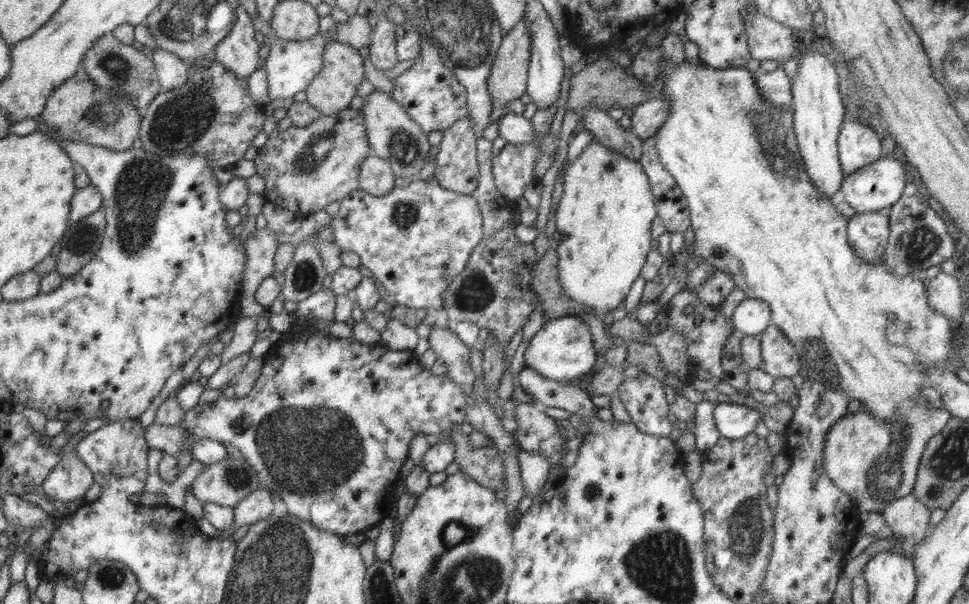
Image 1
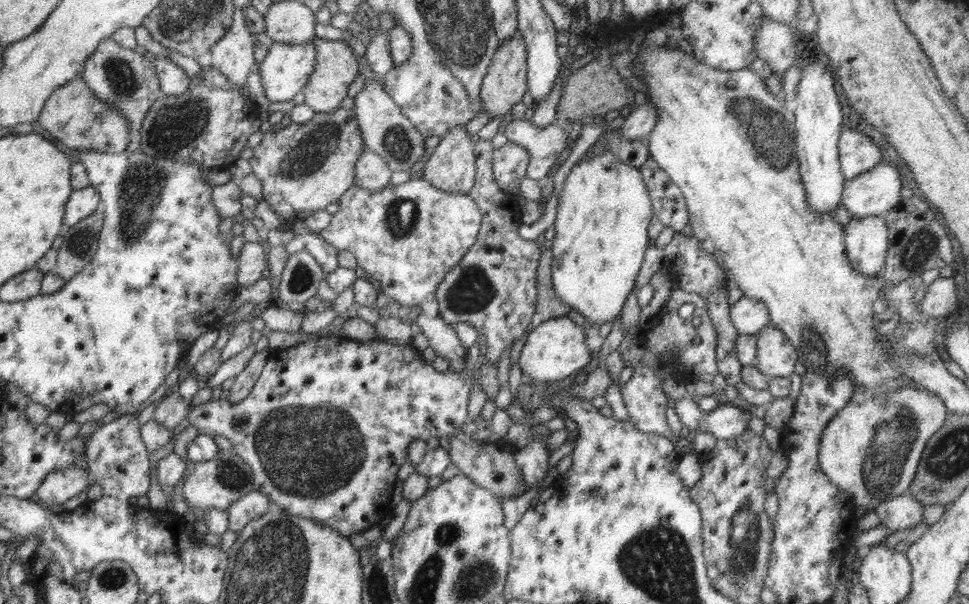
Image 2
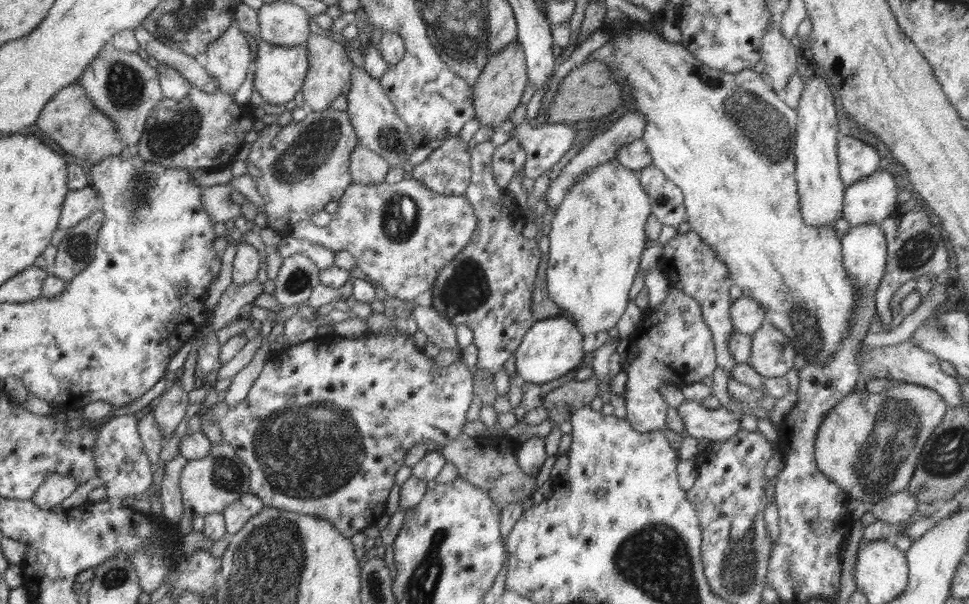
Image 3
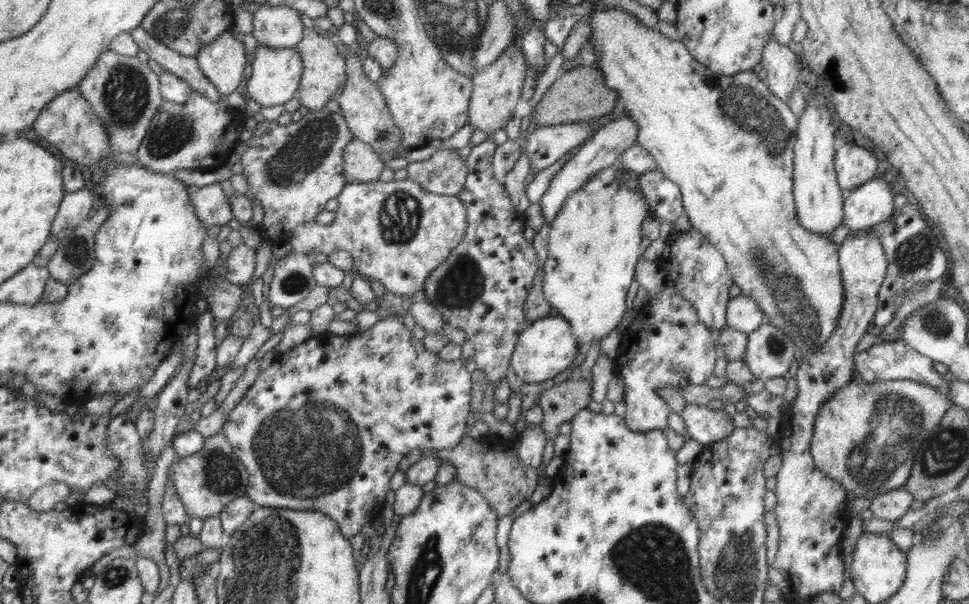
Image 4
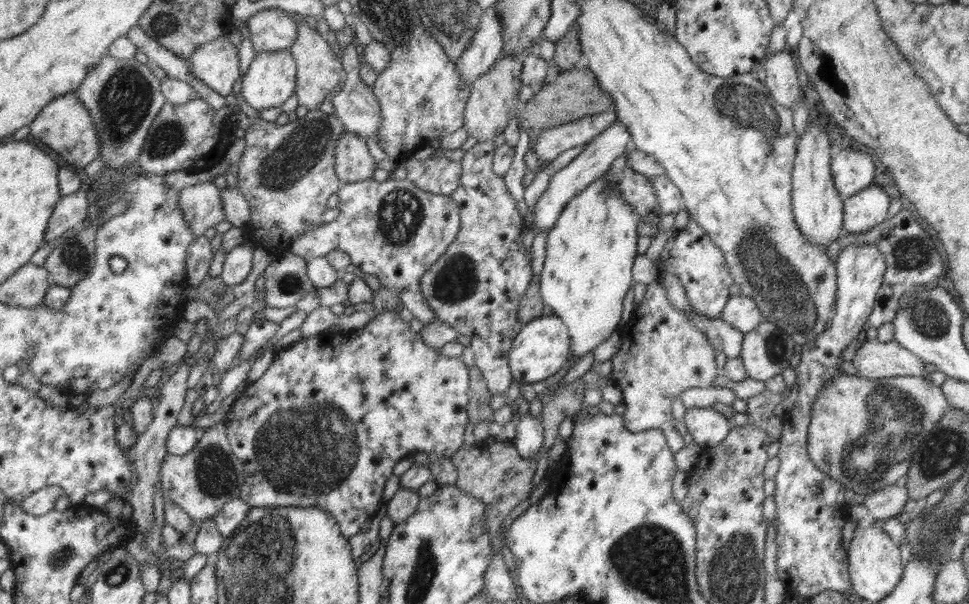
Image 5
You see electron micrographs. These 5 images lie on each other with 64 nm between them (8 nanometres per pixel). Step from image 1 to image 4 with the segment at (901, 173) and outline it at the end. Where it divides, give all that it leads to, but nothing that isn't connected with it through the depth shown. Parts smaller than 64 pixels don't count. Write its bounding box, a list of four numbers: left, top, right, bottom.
[843,178,894,232]

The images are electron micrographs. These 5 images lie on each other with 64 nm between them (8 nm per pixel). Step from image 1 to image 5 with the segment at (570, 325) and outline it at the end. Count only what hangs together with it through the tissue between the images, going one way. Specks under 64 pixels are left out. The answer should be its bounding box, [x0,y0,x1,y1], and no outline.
[509,315,572,383]

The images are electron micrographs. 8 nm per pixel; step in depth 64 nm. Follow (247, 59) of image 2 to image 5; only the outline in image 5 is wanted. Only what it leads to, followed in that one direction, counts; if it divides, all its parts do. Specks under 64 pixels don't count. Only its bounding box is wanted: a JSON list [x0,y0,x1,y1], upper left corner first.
[188,37,243,97]

